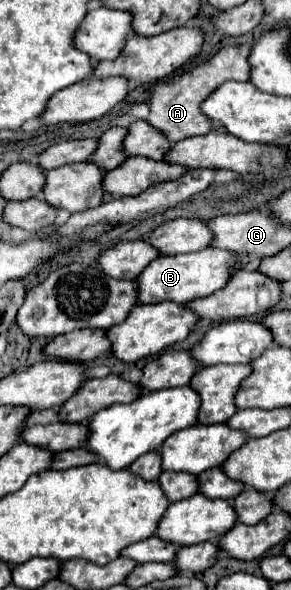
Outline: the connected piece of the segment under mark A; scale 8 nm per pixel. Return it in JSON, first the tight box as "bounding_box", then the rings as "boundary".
{"bounding_box":[147,47,249,143],"boundary":[[[223,47],[211,61],[193,67],[191,71],[183,73],[177,83],[159,81],[149,89],[149,117],[147,123],[161,131],[167,141],[177,143],[185,137],[193,135],[205,135],[211,129],[211,121],[201,117],[199,105],[203,103],[203,97],[211,93],[211,89],[217,89],[223,81],[247,81],[249,65],[247,65],[247,53],[249,47]]]}

